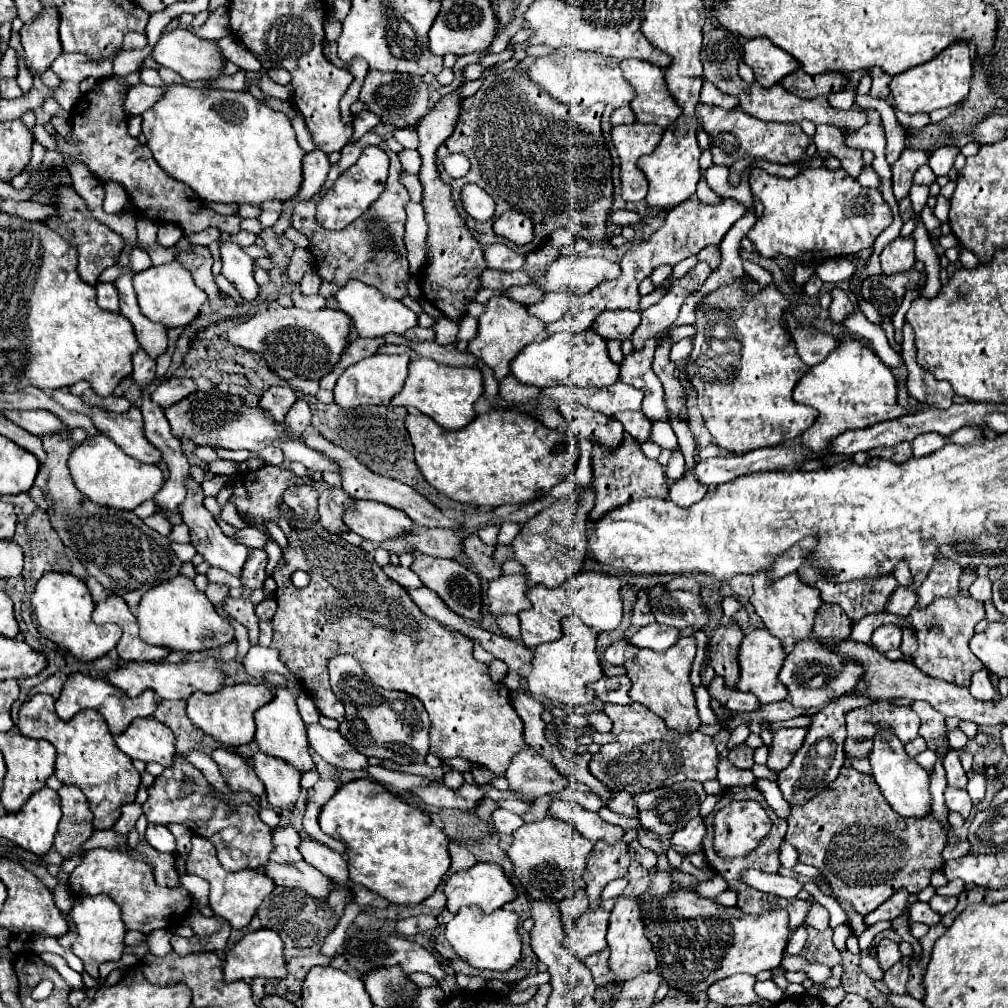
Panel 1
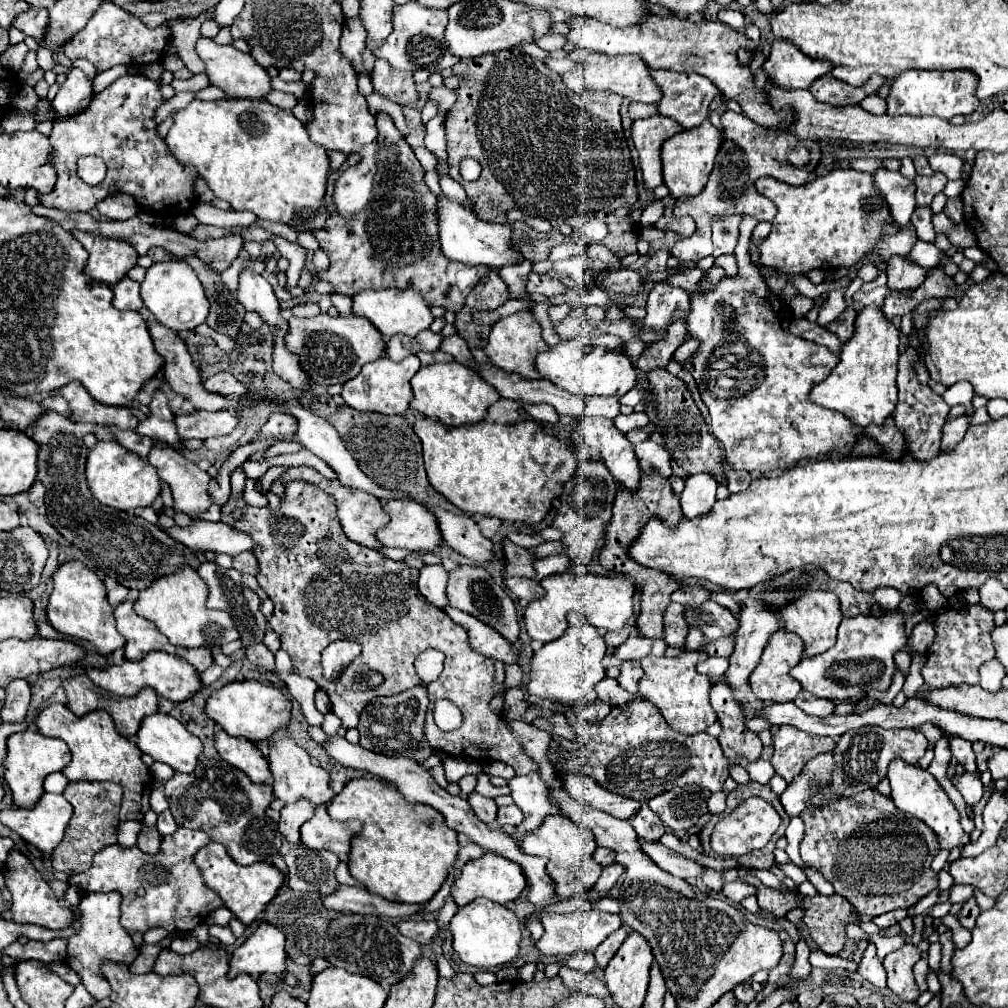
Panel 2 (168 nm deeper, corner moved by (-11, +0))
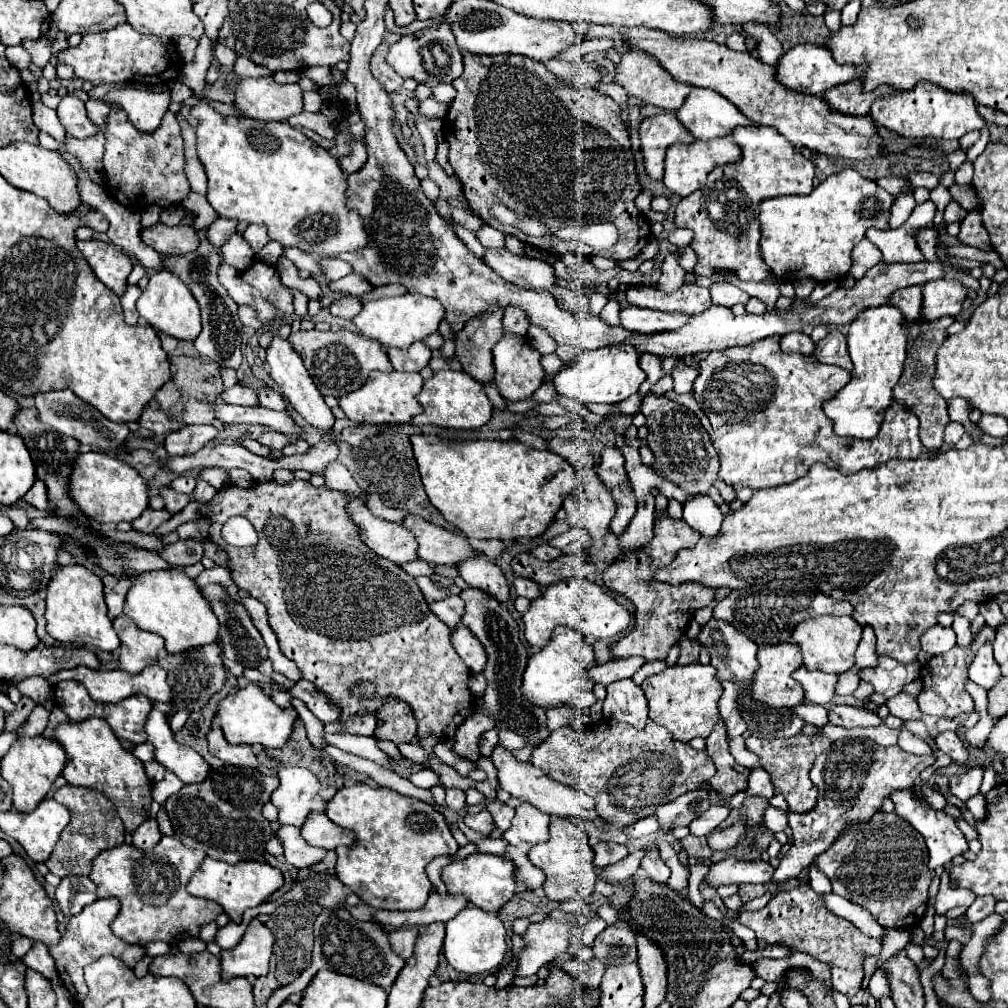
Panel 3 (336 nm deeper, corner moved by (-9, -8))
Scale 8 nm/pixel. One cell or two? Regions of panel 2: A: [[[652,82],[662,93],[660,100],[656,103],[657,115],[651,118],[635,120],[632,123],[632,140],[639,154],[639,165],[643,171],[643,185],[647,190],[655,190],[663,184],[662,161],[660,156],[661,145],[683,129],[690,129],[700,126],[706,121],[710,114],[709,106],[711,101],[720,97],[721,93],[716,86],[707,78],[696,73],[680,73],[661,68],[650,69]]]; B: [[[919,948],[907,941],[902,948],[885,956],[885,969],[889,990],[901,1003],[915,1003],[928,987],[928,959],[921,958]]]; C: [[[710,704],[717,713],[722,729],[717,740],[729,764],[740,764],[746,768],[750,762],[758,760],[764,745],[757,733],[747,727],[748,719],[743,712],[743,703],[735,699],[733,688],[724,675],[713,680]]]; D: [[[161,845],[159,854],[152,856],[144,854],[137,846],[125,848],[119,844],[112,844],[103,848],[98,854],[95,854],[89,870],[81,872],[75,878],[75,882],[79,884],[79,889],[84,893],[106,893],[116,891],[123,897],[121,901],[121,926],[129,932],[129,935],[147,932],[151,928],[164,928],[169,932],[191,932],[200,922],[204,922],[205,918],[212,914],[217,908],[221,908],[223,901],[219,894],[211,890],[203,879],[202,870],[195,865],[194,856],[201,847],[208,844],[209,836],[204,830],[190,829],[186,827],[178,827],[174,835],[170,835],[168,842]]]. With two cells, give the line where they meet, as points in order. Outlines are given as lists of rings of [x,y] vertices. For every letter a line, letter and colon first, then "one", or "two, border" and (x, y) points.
A: two, border (658, 113), (671, 117), (684, 128)
B: two, border (921, 958), (911, 969), (919, 993)
C: one
D: one

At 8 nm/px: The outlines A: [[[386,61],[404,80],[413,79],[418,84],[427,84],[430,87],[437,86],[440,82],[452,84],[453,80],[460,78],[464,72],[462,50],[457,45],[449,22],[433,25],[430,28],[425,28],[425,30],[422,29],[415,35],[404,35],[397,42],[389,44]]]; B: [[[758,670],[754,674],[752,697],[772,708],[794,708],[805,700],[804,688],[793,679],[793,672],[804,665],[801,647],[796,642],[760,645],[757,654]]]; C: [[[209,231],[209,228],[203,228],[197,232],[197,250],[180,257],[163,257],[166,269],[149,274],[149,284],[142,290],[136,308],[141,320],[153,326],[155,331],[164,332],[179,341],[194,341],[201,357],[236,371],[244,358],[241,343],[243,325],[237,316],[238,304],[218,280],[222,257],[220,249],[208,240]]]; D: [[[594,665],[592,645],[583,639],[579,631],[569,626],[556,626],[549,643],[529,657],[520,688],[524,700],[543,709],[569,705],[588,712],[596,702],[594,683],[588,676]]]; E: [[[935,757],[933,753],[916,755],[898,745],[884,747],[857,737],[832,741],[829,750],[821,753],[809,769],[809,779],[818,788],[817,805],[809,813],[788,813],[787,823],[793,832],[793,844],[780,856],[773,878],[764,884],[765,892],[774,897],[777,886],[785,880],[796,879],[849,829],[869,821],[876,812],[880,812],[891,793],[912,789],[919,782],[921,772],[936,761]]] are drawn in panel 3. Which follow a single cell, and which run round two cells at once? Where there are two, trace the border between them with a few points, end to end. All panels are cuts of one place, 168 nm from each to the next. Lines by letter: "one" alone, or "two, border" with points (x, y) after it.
A: one
B: one
C: two, border (166, 269), (173, 273), (190, 291), (198, 305), (201, 328), (194, 341)
D: one
E: one

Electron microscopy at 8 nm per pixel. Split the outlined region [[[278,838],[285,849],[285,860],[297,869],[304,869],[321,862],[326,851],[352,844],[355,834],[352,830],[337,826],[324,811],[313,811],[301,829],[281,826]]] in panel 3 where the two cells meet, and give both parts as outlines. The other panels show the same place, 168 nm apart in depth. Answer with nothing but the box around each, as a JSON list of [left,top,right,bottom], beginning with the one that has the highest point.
[[300,811,355,851],[278,825,325,869]]

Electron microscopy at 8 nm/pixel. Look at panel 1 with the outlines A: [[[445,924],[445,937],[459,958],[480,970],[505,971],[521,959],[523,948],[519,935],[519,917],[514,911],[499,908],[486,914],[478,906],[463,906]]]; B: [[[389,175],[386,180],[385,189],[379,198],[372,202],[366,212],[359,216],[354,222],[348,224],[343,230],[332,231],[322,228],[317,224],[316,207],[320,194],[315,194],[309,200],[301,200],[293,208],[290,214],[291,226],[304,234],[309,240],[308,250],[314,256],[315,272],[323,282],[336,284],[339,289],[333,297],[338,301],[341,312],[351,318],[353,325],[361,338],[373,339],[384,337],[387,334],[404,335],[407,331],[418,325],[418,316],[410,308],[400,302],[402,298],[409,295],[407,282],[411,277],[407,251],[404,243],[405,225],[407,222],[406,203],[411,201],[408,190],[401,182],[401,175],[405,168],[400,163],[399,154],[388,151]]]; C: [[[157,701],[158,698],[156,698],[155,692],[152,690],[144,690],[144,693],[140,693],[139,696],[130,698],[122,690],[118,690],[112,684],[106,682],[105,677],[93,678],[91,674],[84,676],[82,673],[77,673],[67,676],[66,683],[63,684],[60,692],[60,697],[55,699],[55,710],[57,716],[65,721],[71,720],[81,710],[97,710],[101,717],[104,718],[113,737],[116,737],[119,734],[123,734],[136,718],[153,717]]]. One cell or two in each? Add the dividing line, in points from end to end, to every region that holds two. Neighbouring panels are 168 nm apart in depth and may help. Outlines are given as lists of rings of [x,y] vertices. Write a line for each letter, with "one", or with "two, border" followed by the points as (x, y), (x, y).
A: one
B: two, border (339, 288), (347, 281), (355, 279), (373, 285), (386, 296), (400, 300)
C: one

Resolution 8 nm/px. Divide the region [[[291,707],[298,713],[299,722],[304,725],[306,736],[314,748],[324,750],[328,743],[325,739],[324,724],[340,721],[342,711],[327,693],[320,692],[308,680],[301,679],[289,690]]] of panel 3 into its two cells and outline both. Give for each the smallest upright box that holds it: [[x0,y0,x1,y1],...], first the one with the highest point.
[[289,679,342,724],[290,697,328,750]]

